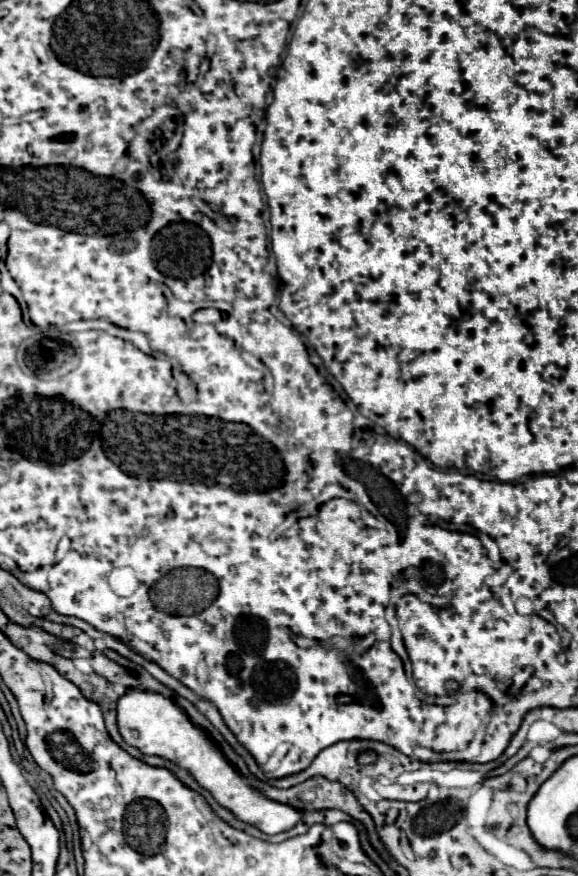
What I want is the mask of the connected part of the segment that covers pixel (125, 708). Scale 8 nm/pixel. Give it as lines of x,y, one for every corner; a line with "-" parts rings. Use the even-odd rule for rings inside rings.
128,691
118,699
116,725
122,739
128,745
140,749
140,753
168,759
180,765
182,769
190,771
192,777
212,793
216,803
234,813
238,821
254,825
256,829
268,835
288,831
298,823
300,813
296,809
292,809
290,805
270,801
256,789
246,785
238,775
238,771
226,761
226,757
210,747
208,739
200,733
200,729
192,721
188,721
188,717
178,709
178,705
172,699
160,693

